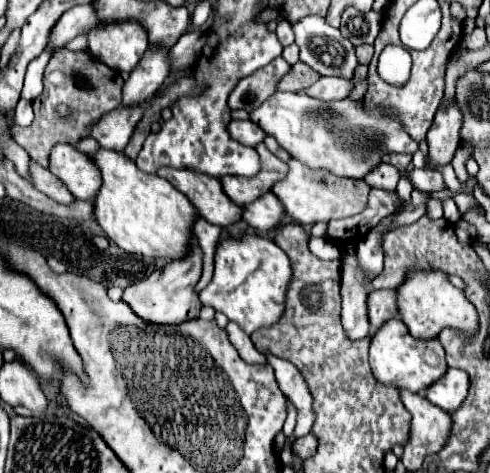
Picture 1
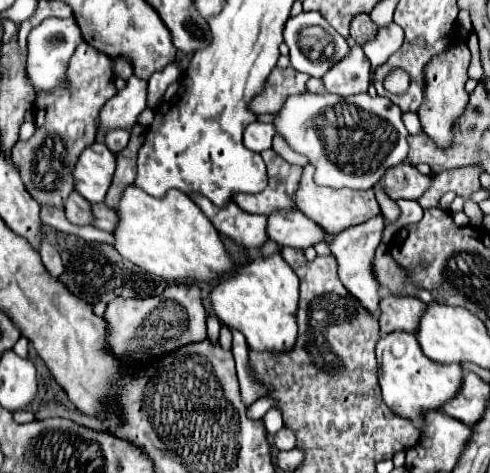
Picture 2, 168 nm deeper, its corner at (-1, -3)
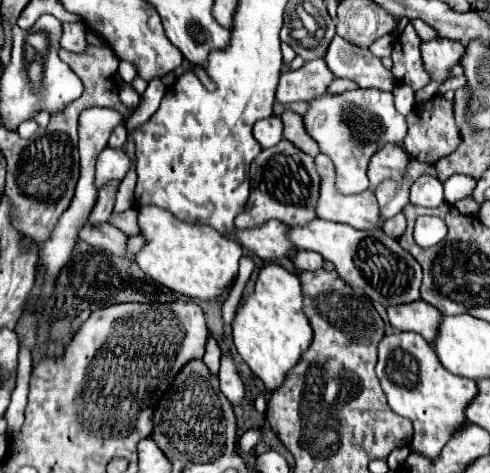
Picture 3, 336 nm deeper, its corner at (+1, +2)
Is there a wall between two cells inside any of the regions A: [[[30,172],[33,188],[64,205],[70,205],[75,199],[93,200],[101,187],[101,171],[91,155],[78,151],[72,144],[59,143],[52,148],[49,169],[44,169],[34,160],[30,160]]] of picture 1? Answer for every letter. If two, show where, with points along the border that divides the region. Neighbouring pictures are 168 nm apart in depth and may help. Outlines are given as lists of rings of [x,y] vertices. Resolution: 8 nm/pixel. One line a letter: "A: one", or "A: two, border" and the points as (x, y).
A: two, border (48, 170), (63, 184), (75, 198)

